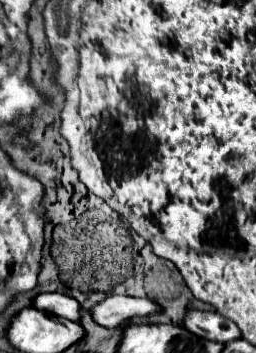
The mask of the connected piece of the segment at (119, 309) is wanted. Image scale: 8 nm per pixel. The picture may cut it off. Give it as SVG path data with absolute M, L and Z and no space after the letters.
M111 295L93 309L93 319L103 327L117 327L133 317L149 317L159 313L159 305L147 297Z

